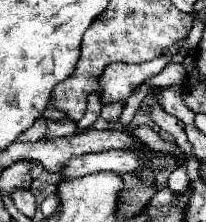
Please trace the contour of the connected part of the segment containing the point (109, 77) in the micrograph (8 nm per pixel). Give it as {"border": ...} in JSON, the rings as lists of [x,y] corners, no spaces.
{"border":[[[162,55],[152,61],[138,63],[138,65],[116,63],[116,65],[108,67],[108,71],[104,71],[104,79],[100,79],[102,103],[126,101],[138,85],[142,85],[150,77],[158,75],[164,67],[166,67],[166,59]]]}

